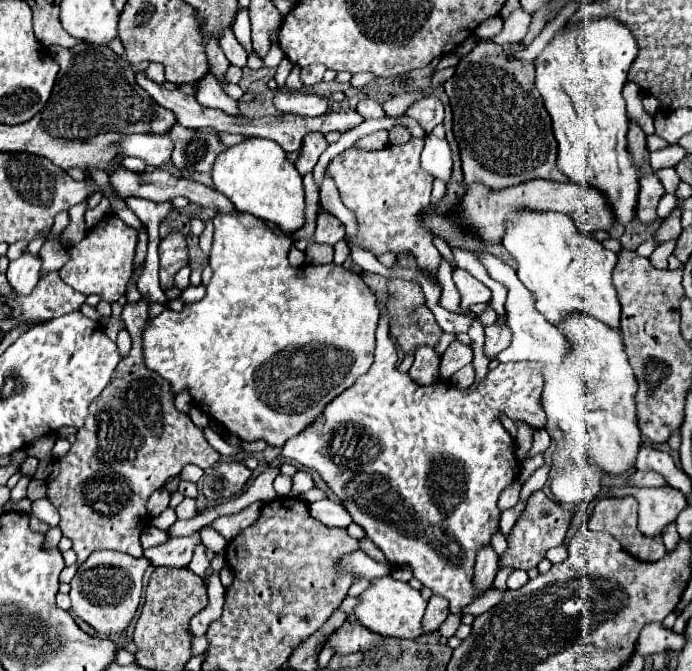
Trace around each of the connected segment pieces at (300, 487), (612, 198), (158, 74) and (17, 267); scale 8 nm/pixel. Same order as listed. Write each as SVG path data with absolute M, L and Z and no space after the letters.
M298 471L296 475L294 475L294 485L292 485L292 495L302 495L302 493L306 493L308 489L312 489L314 487L314 479L306 473L306 471Z
M600 17L590 23L566 25L562 27L544 51L536 57L536 89L544 99L544 107L552 117L554 137L558 141L558 167L572 181L594 187L602 191L612 211L618 215L618 223L626 225L634 219L636 195L638 195L638 171L630 161L626 151L626 133L628 133L628 115L622 97L622 87L626 85L626 75L636 59L636 41L628 27L612 17Z
M152 62L145 71L148 78L152 79L152 81L158 84L162 84L165 81L165 71L162 64Z
M24 253L20 259L10 261L6 277L18 295L30 295L38 283L38 271L40 259L32 257L30 253Z

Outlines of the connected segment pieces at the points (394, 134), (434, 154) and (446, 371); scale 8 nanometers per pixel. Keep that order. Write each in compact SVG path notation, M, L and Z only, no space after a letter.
M404 125L392 127L392 129L388 131L388 135L390 135L390 143L394 143L394 145L402 145L402 143L408 143L408 141L412 139L410 131L408 131Z
M428 133L426 147L422 151L422 169L426 173L430 173L432 177L444 181L446 185L450 183L450 179L452 179L452 151L450 151L450 145L448 145L446 139L436 139L432 133Z
M452 341L450 347L446 349L446 353L442 355L442 361L440 361L440 377L448 379L452 377L458 369L466 367L472 363L472 349L468 345L462 345L460 341Z

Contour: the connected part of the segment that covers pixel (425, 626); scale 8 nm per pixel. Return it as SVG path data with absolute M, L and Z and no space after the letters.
M432 595L430 601L428 601L424 619L422 619L422 635L428 635L432 631L438 631L438 627L446 621L448 613L450 613L448 611L448 601L442 599L442 597Z

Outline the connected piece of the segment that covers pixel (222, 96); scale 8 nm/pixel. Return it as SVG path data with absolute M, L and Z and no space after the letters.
M204 75L198 81L198 95L196 95L196 99L204 107L220 109L220 111L224 111L228 115L240 117L238 103L230 95L226 95L226 91L222 89L222 85L218 83L218 79L214 75Z

